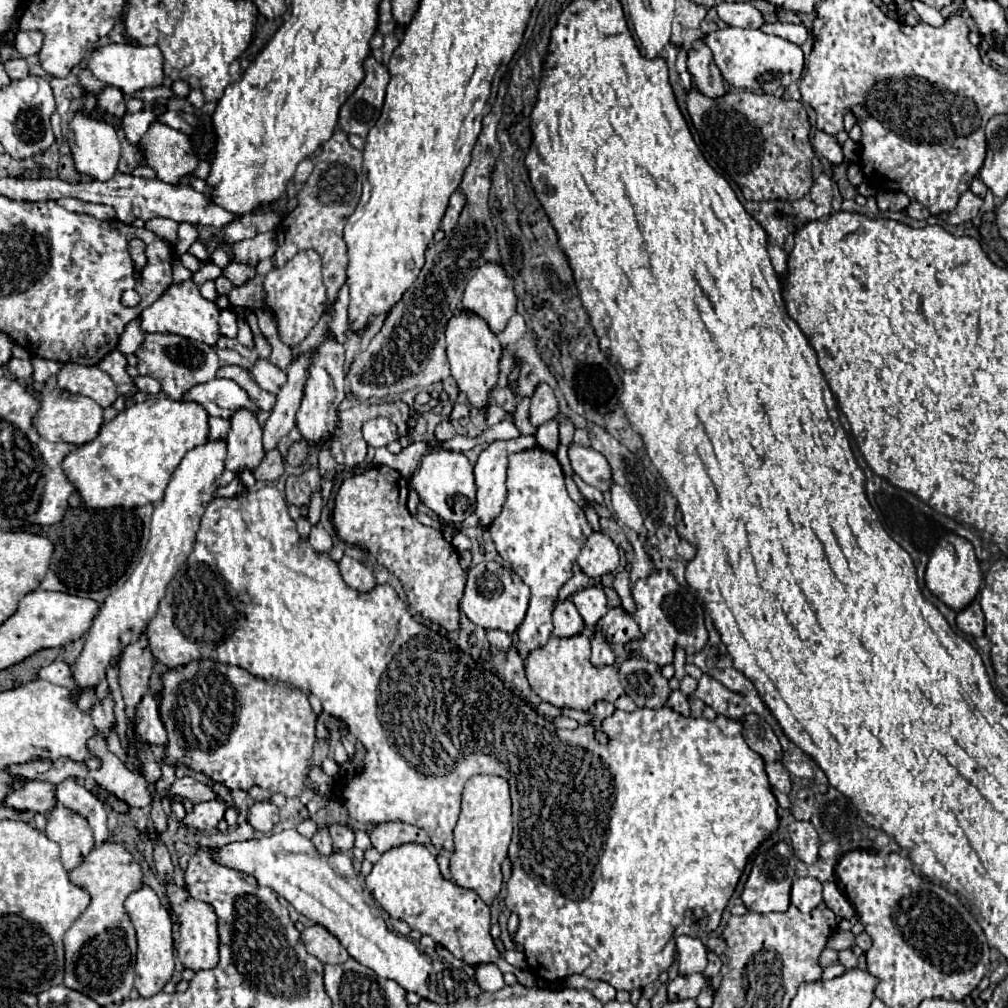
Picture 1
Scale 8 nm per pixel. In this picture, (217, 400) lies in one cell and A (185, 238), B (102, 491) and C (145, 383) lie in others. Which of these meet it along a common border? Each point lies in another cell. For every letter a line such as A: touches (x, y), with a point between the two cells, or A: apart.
A: apart
B: touches (200, 404)
C: apart

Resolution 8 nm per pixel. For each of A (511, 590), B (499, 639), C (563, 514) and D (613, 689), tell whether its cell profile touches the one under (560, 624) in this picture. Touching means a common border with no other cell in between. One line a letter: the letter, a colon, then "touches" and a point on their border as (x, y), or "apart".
A: apart
B: apart
C: touches (551, 618)
D: touches (569, 636)

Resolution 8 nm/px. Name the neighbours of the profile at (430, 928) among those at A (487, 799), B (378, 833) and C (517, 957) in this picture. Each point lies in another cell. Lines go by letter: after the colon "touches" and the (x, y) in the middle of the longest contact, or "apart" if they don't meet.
A: touches (472, 890)
B: touches (405, 844)
C: touches (511, 964)

